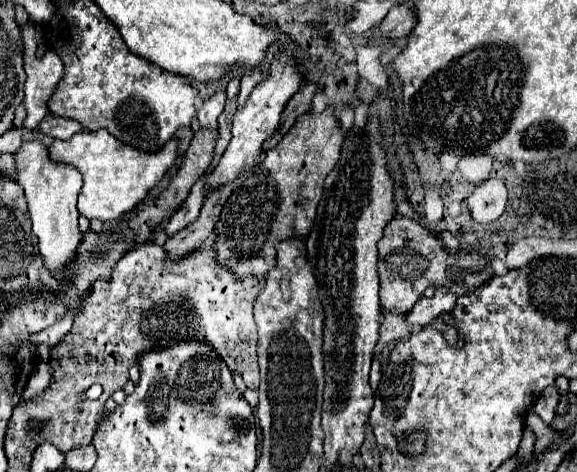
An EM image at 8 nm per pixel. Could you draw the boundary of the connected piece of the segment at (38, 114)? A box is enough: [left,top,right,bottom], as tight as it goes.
[21,25,63,129]

